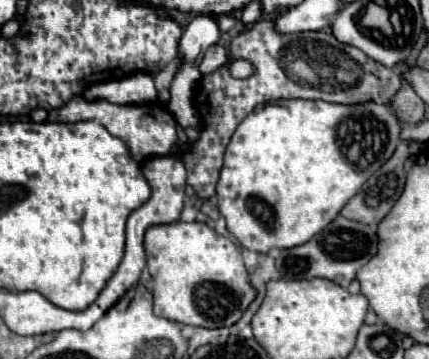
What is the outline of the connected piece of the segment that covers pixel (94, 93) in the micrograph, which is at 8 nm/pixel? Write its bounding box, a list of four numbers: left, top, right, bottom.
[84,73,156,103]

